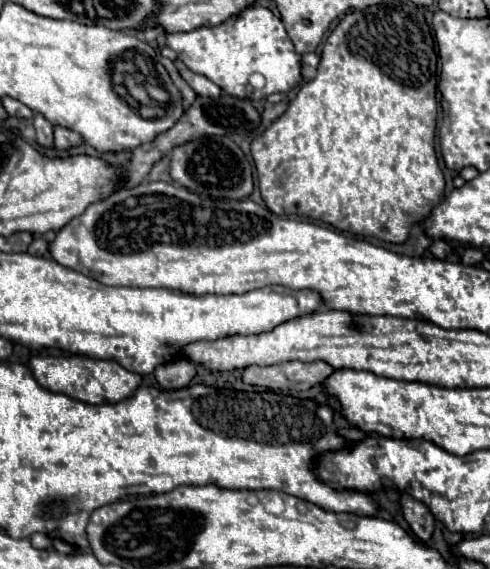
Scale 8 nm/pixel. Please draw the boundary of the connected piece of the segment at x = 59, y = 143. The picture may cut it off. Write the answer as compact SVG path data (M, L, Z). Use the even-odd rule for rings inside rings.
M60 125L54 127L54 145L58 149L68 149L68 147L80 145L80 143L82 143L82 137L78 133L74 133L74 131L66 129L66 127L60 127Z

